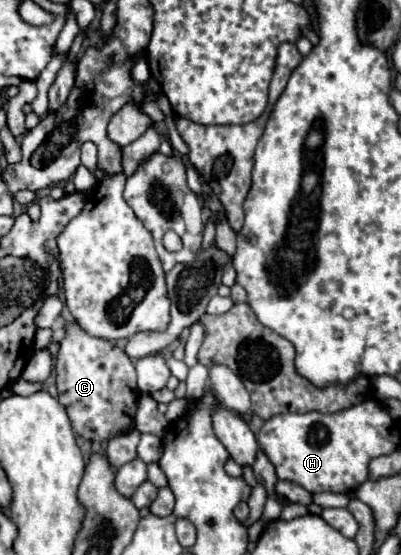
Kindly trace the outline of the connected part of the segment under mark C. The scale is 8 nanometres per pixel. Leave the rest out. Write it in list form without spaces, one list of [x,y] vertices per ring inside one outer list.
[[[76,322],[66,324],[66,336],[60,342],[54,368],[58,400],[66,408],[72,430],[78,436],[102,442],[134,428],[134,414],[140,400],[140,392],[136,392],[136,370],[126,352],[114,342],[90,336]]]

